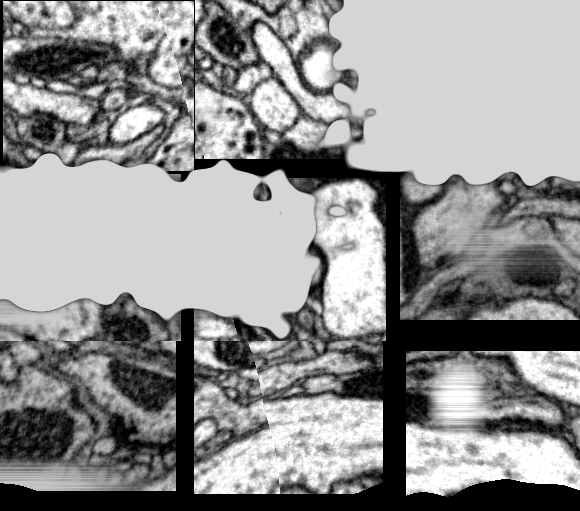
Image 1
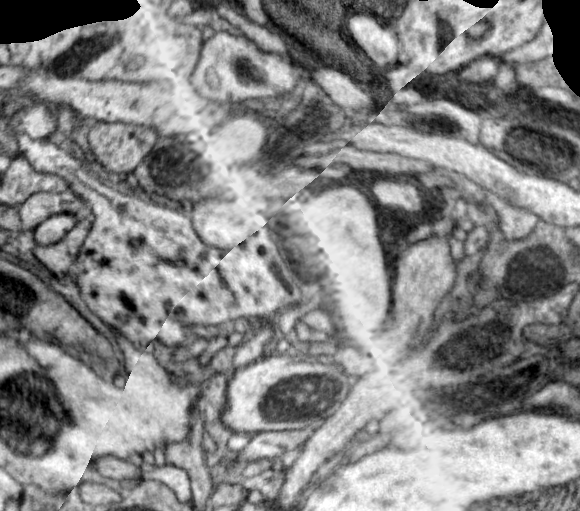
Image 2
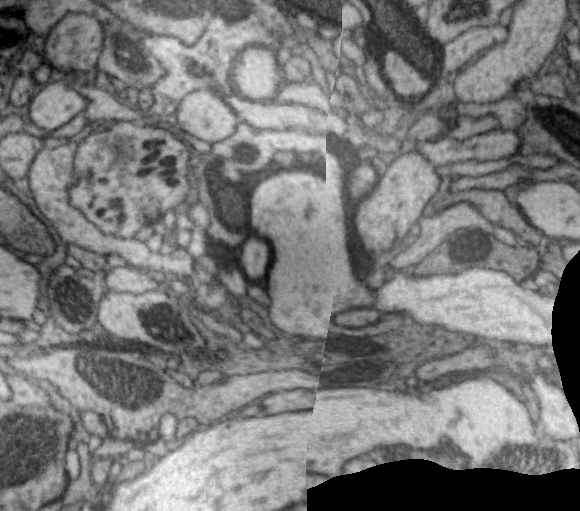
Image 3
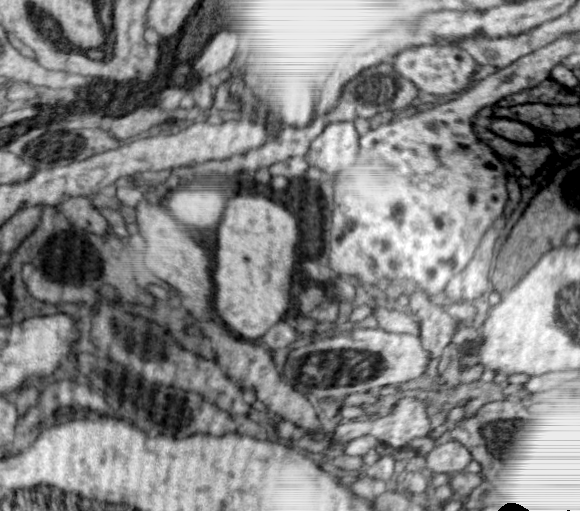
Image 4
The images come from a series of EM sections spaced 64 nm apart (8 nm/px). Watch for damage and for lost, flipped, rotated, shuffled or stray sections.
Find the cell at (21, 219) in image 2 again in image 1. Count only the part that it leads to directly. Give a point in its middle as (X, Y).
(24, 99)

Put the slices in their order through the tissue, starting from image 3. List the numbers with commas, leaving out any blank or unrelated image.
3, 1, 4, 2

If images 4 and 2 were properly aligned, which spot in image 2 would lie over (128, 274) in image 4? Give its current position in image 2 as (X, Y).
(477, 290)

